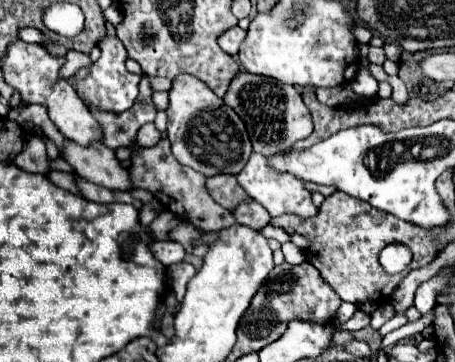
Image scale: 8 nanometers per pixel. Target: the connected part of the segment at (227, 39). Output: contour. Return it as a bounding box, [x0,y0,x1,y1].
[218,26,246,54]

